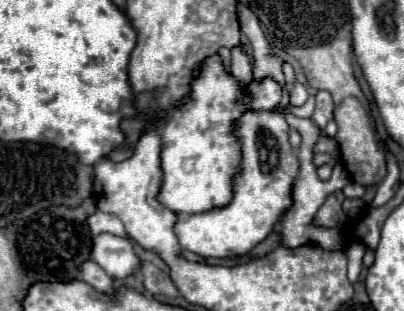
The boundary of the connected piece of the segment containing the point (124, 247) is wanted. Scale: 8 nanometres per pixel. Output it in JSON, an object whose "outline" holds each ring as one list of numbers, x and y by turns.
{"outline":[[99,234,93,240,91,256,111,278,117,280,123,280,141,268,141,258,137,256,133,244,111,234]]}

